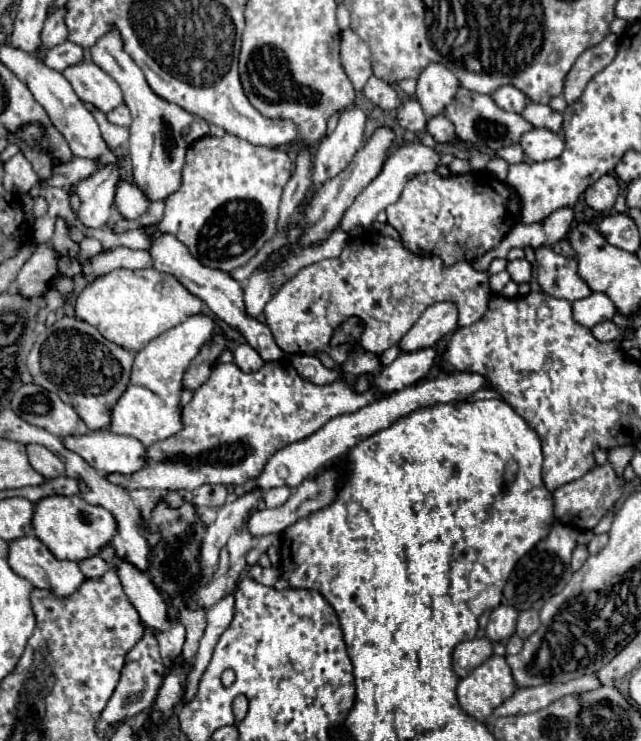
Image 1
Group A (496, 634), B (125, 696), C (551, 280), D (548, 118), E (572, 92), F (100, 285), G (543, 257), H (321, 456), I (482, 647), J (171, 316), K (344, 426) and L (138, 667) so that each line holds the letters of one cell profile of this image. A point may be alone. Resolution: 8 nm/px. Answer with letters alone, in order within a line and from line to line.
A
B L
C G
D
E
F J
H K
I

